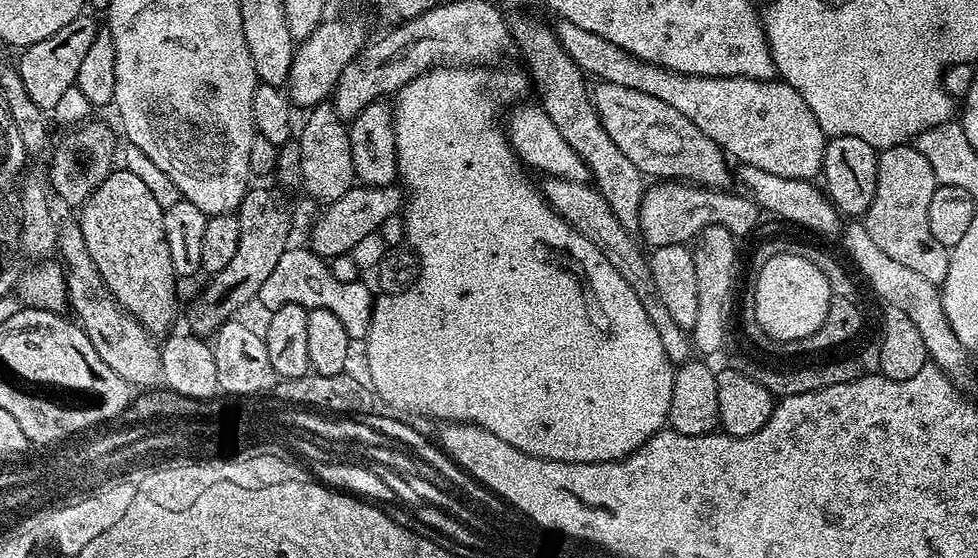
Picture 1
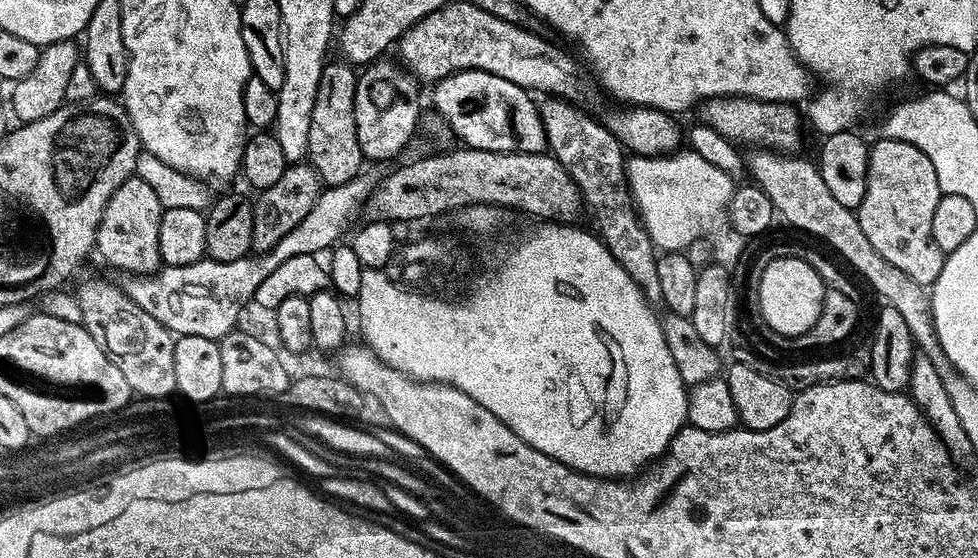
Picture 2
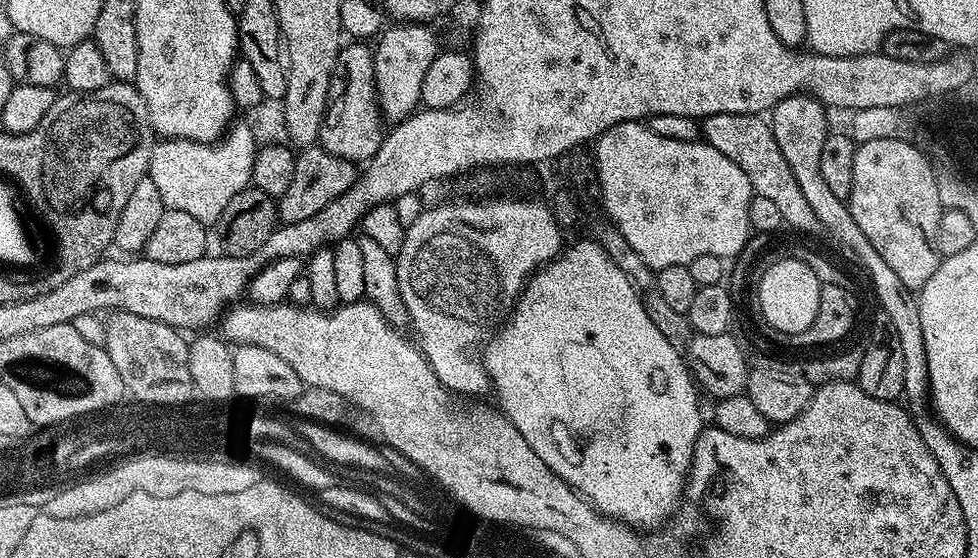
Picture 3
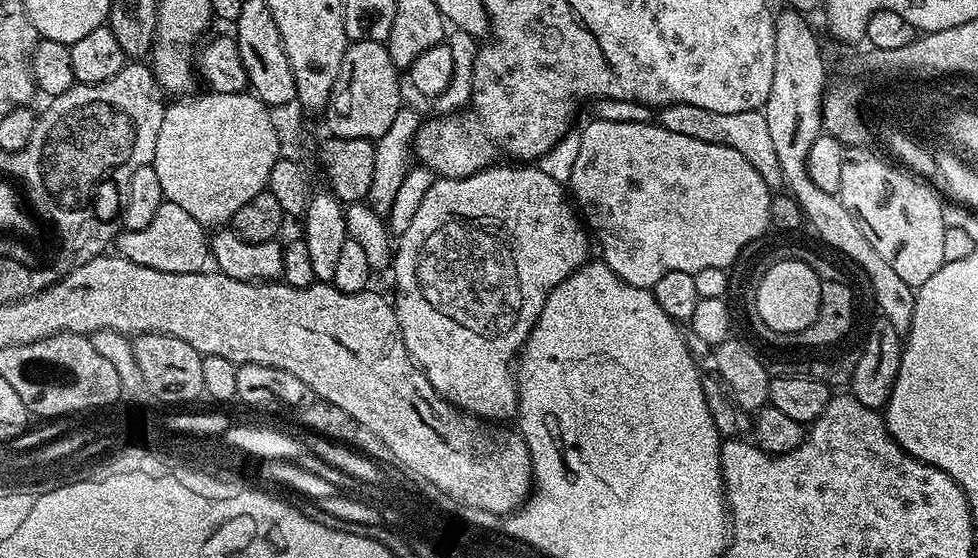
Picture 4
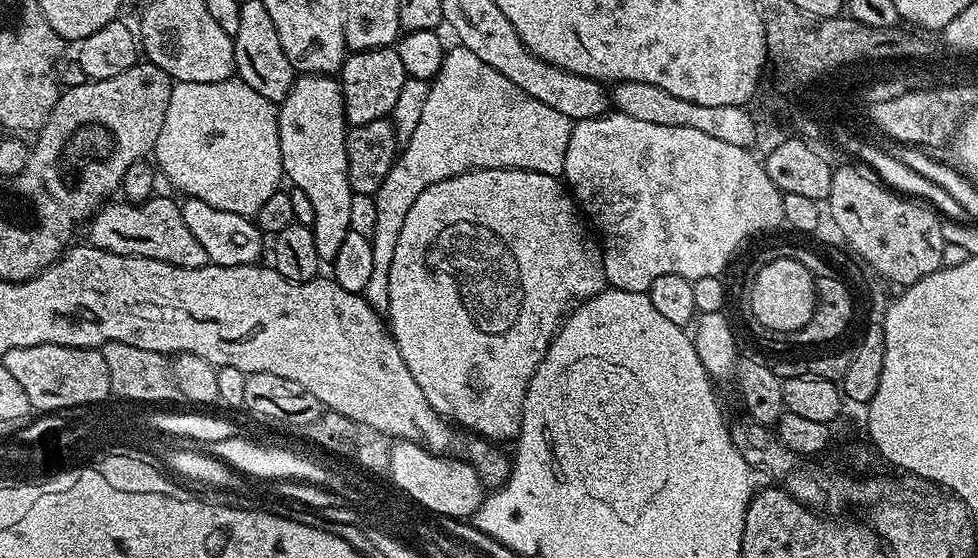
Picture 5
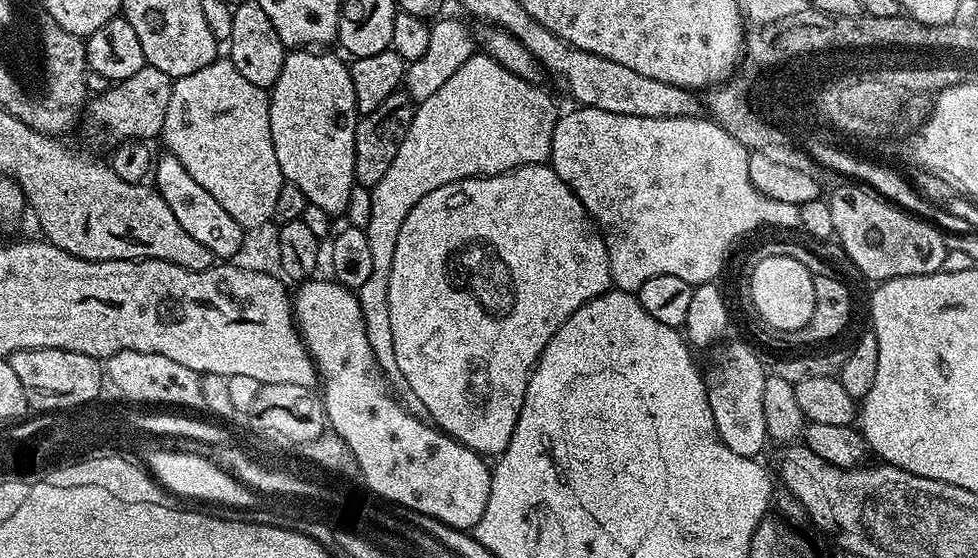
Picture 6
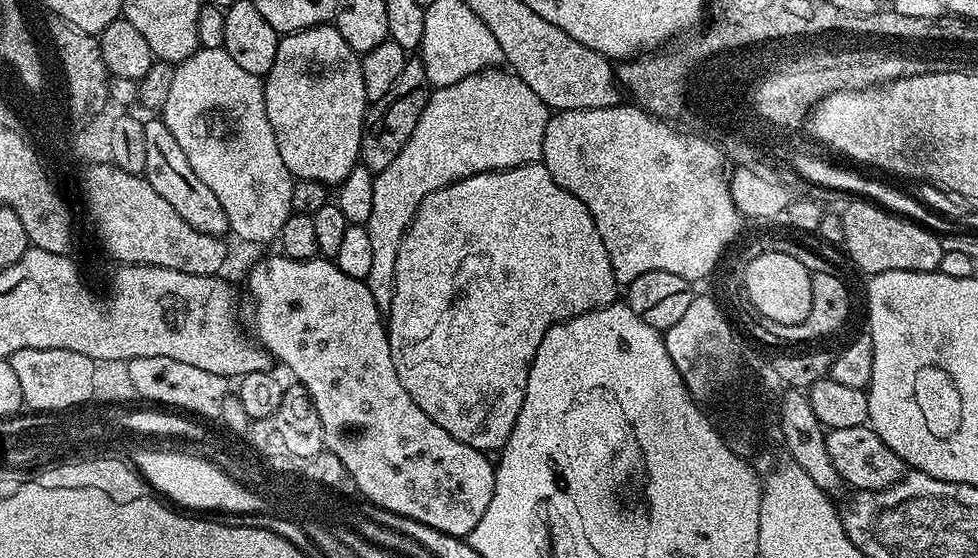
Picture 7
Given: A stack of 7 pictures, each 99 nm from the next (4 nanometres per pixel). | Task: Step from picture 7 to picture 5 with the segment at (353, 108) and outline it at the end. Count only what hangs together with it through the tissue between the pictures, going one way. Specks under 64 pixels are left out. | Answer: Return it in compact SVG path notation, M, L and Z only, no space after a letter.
M297 75L286 98L278 104L278 142L282 150L284 176L292 179L291 183L300 188L302 194L310 198L310 206L314 206L314 222L310 227L314 234L314 246L318 249L321 261L324 262L332 261L334 254L338 254L338 246L342 246L343 240L346 239L346 234L353 231L350 226L350 202L354 193L348 181L347 137L348 128L344 119L339 79L331 75Z

